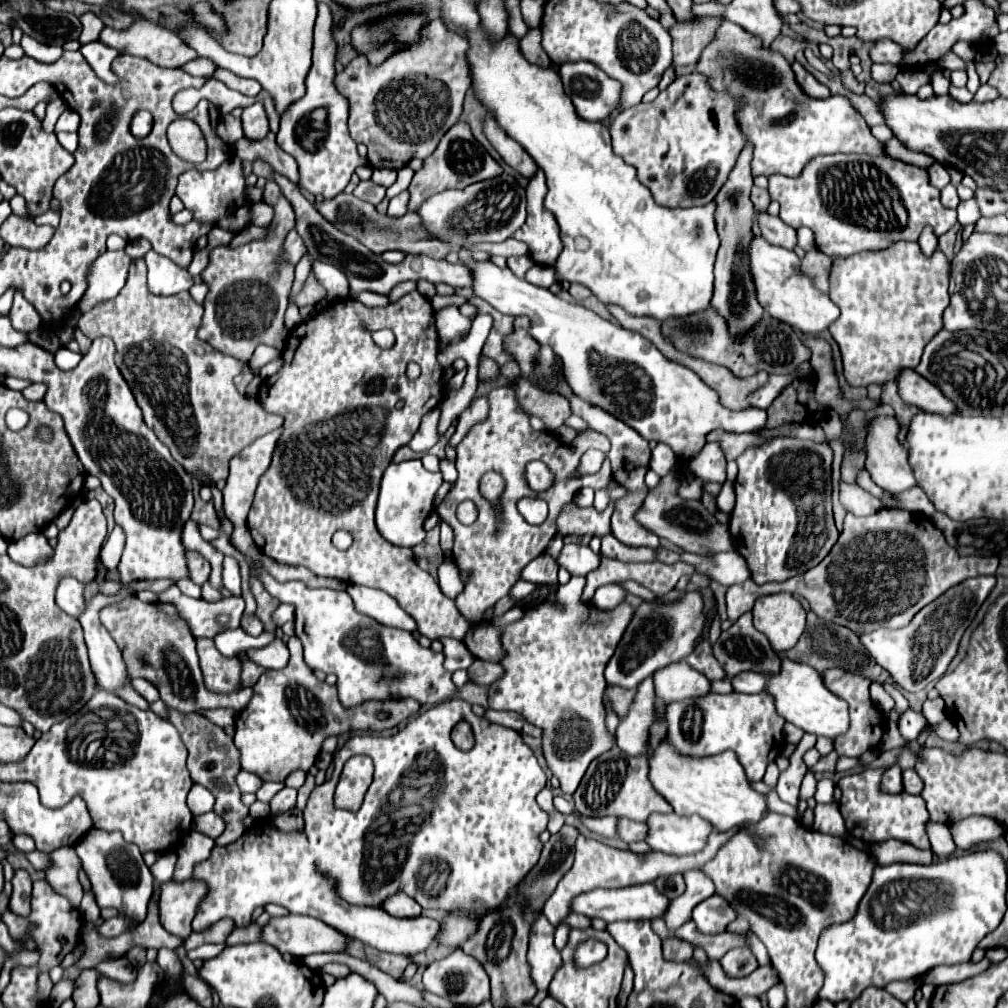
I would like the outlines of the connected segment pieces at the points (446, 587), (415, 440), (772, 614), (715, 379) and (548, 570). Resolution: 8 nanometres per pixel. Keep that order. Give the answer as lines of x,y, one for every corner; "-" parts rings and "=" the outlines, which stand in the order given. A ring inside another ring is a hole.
445,559
439,565
439,587
441,587
443,595
447,595
449,599
455,599
463,591
463,583
455,575
455,563
451,559
=
439,407
431,409
431,411
423,417
419,431
416,431
408,444
413,451
428,451
435,443
437,443
437,441
439,441
437,423
439,423
=
775,593
775,595
759,597
755,601
755,607
753,607
753,625
755,625
757,631
761,631
769,639
771,647
777,653
781,653
781,651
791,649
797,643
797,637
803,633
803,629
805,629
805,609
789,593
=
687,359
685,365
689,369
693,369
701,377
701,381
705,381
711,389
715,389
721,397
721,403
733,411
749,409
751,407
749,395
755,393
757,389
761,389
769,381
767,373
755,373
751,377
741,379
741,377
735,377
725,367
709,365
709,363
697,361
697,359
=
541,553
541,557
533,559
523,571
521,579
537,583
537,585
555,585
557,583
559,565
549,553

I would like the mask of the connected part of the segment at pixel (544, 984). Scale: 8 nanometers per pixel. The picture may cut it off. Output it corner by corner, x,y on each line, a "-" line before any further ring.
537,913
531,929
529,929
529,965
531,965
531,977
537,985
537,989
547,989
555,971
561,967
561,953
553,945
553,933
555,927
547,921
543,913

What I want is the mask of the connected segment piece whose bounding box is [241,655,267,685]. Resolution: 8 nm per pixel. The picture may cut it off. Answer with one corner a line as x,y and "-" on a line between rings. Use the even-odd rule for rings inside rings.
247,655
241,661
243,661
243,679
249,679
249,685
255,685
255,681
263,675
263,671
267,671
267,669
255,665
253,661
249,661

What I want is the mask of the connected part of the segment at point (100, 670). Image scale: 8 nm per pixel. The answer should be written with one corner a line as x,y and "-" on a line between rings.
127,588
123,589
121,593
115,596
107,596
101,593
99,593
99,595
93,595
91,599
85,601
85,611
77,617
79,623
81,623
81,627
83,627
83,631
85,631
85,643
87,643
87,649
89,649
89,661
91,661
91,667
93,667
93,671
95,671
95,675
97,675
99,685
101,685
105,691
115,691
115,689
119,689
121,685
129,683
131,679
129,679
129,675
125,673
125,663
123,663
121,651
117,649
117,645
115,645
115,641
111,639
109,631
107,631
107,629
103,627
103,623
99,621
99,611
101,611
103,607
118,603
131,595
131,590

